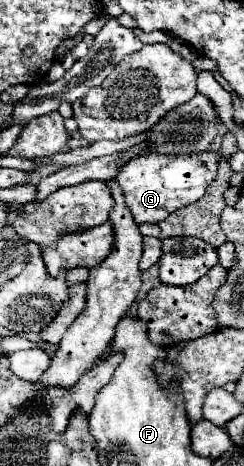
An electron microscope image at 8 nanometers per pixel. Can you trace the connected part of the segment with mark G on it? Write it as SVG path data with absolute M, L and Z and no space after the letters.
M212 151L190 153L190 155L170 155L170 157L150 153L128 161L114 177L114 181L124 191L126 207L130 209L138 225L158 223L166 219L172 211L200 199L206 187L210 185L210 181L214 181L216 167L218 167L218 155Z

